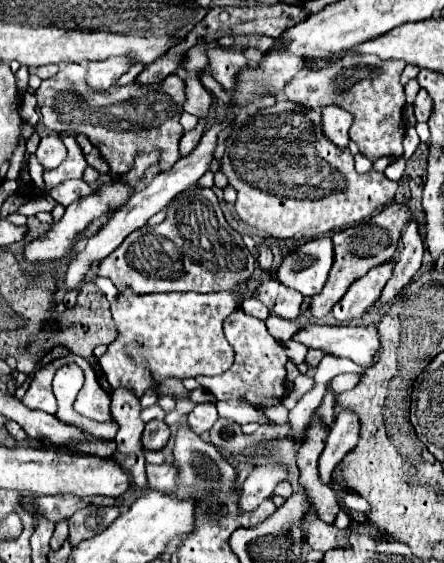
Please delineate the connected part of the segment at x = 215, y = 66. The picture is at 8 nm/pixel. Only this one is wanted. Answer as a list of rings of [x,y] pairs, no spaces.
[[[219,46],[209,48],[209,68],[213,78],[227,90],[233,92],[233,84],[237,84],[237,72],[249,66],[249,60],[243,56],[242,48],[234,48],[241,52],[231,52]]]

